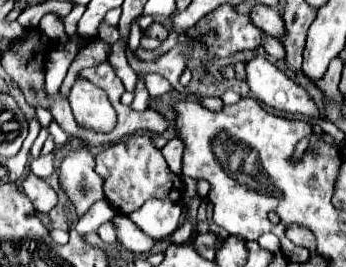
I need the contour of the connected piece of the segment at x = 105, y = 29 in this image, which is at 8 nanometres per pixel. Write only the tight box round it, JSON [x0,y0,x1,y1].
[98,21,121,46]

